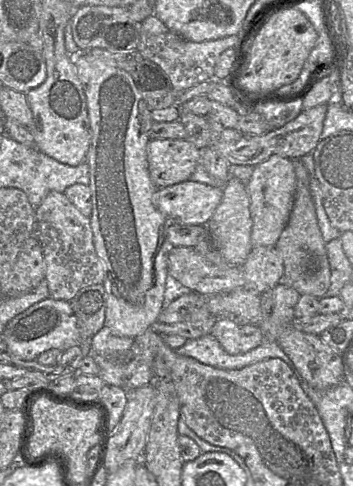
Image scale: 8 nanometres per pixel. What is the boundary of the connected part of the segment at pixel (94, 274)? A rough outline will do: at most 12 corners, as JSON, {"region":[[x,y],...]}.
{"region":[[64,193],[35,209],[50,297],[102,284],[90,217]]}

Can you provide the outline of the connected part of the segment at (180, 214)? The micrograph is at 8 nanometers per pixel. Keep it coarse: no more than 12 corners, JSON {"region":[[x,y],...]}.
{"region":[[187,180],[158,188],[168,220],[207,225],[222,186]]}

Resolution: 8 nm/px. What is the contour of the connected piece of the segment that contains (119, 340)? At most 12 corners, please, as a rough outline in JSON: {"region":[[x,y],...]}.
{"region":[[104,326],[89,339],[105,383],[124,388],[134,339]]}

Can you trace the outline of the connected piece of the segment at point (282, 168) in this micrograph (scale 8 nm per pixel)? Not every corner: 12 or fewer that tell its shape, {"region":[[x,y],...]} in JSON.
{"region":[[293,160],[254,166],[252,246],[274,246],[296,193]]}

